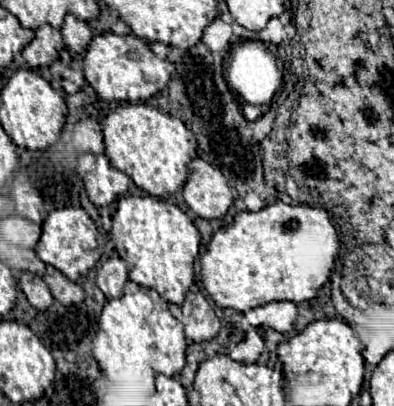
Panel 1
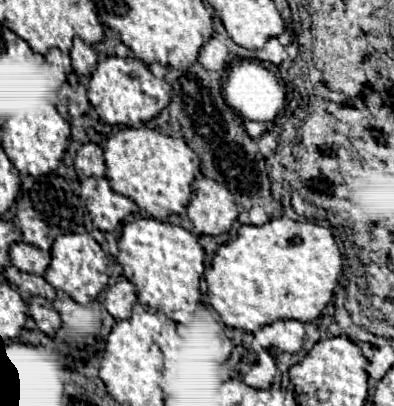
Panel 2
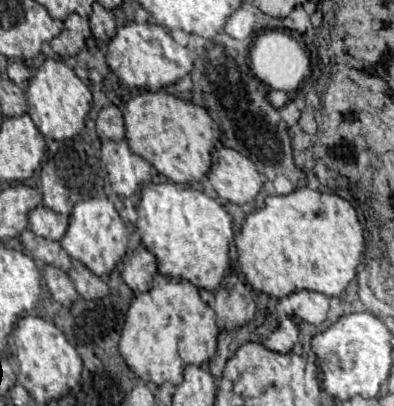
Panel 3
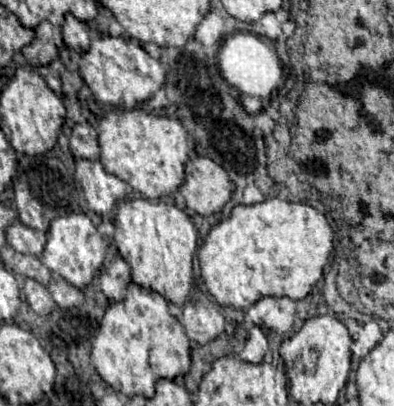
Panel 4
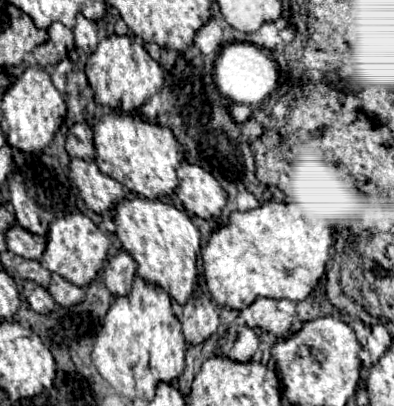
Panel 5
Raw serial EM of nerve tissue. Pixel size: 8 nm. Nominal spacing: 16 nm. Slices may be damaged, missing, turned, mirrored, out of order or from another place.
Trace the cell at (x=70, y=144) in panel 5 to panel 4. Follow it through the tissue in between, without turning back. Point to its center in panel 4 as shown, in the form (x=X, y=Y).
(x=84, y=140)

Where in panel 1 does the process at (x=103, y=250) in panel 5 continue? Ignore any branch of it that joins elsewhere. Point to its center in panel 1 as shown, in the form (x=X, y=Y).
(x=70, y=241)

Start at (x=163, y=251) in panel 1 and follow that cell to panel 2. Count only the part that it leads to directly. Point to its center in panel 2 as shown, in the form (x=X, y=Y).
(x=165, y=261)

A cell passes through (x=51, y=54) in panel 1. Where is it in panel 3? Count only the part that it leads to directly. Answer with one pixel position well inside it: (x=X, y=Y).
(x=67, y=44)

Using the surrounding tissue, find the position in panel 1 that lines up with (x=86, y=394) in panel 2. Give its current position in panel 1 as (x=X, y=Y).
(x=79, y=374)

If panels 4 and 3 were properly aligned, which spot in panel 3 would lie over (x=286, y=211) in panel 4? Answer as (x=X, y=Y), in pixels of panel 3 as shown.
(x=318, y=202)

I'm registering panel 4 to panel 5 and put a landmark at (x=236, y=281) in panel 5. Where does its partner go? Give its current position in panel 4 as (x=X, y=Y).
(x=235, y=278)

